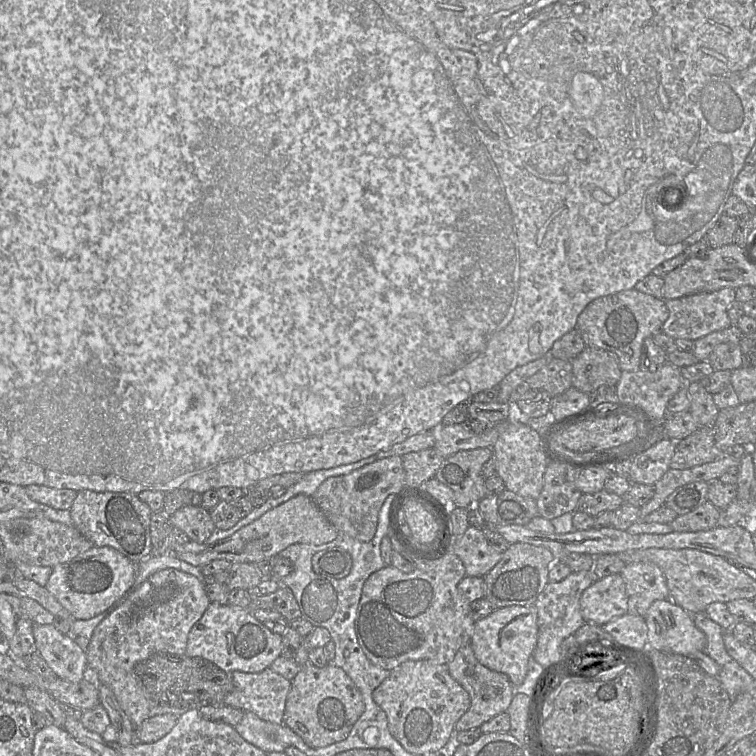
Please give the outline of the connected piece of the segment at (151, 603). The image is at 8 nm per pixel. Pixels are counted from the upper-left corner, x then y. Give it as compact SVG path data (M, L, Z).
M174 568L155 572L140 585L134 585L122 598L124 598L123 604L95 628L85 653L89 677L92 676L98 685L106 685L111 689L119 706L131 721L133 728L137 730L143 721L150 717L152 704L144 686L135 676L134 665L156 652L185 654L188 634L193 625L202 617L210 600L203 581Z

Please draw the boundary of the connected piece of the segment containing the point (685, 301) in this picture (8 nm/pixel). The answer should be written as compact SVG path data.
M722 288L714 292L666 300L669 317L662 325L661 330L674 339L685 338L695 341L712 332L730 327L732 324L728 317L728 307L735 300L735 292L734 288Z

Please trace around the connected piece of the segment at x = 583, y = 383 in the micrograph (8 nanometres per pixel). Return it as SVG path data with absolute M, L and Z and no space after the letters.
M585 347L570 361L572 387L587 394L601 386L615 387L622 375L617 355L607 350Z

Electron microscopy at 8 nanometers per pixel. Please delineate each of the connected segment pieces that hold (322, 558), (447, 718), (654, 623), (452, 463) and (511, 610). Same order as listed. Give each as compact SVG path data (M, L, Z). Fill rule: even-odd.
M331 548L317 552L312 557L312 569L321 576L342 579L352 568L351 555L342 548Z
M408 660L389 671L390 675L373 691L372 697L385 712L390 733L414 755L445 750L454 741L456 722L470 707L468 692L450 675L447 664Z
M670 598L657 600L647 610L647 649L690 656L704 651L706 637L693 620L693 615Z
M492 448L459 451L446 457L435 478L453 491L453 506L470 508L486 496L483 465L492 457Z
M511 605L496 608L488 616L474 622L474 632L470 645L476 659L485 667L508 676L514 687L519 686L525 679L528 671L528 660L538 641L538 617L535 605Z

